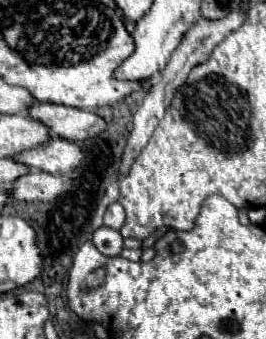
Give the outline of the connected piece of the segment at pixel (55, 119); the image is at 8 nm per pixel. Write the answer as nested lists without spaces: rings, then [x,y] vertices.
[[[33,102],[27,114],[37,122],[45,122],[45,126],[49,126],[49,130],[59,138],[71,142],[81,142],[91,136],[97,136],[107,126],[105,120],[99,118],[95,112],[47,102]]]

